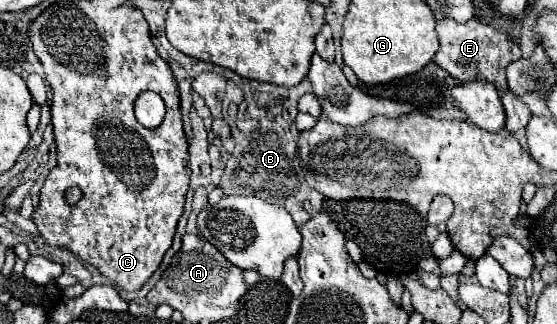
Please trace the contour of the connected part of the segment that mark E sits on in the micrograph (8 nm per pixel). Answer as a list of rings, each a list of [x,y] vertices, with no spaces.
[[[440,18],[436,22],[436,32],[440,40],[440,48],[434,56],[434,62],[444,68],[452,78],[460,82],[474,82],[474,80],[488,80],[496,86],[500,94],[508,90],[506,86],[506,66],[522,56],[520,46],[510,40],[506,34],[494,30],[492,26],[486,26],[478,22],[476,18],[460,24],[452,18]]]

